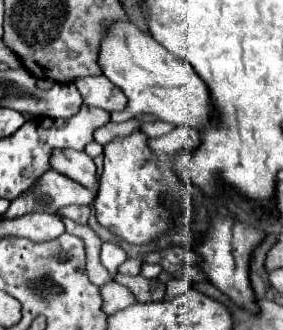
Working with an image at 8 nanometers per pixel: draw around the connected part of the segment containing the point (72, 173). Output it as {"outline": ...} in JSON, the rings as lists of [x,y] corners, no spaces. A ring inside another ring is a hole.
{"outline":[[[70,148],[54,150],[50,156],[50,166],[56,172],[80,182],[82,186],[96,190],[96,166],[86,152],[78,152]]]}

